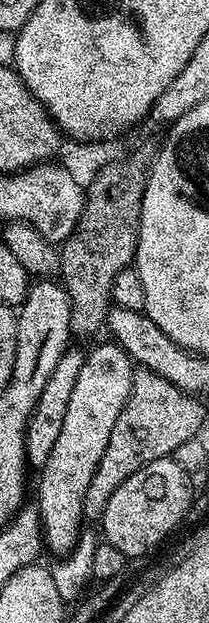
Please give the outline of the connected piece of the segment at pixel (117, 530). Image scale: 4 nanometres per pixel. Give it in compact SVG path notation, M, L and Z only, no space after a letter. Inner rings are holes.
M168 457L149 462L143 468L136 470L127 480L123 480L123 484L119 484L119 488L115 488L111 500L107 500L107 508L99 520L99 526L102 530L100 533L103 535L104 541L119 548L119 552L123 552L126 559L129 560L147 553L148 550L155 549L172 530L174 533L180 527L181 521L191 507L189 482L185 478L189 479L187 471L172 457Z

